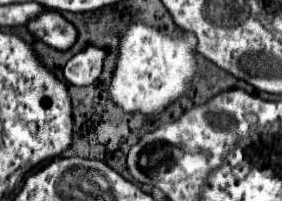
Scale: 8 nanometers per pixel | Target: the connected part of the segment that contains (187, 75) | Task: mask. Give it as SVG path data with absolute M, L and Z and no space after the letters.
M130 24L120 42L120 56L110 82L110 98L124 112L156 114L170 106L176 98L190 90L196 76L196 38L190 32L182 32L172 38L160 28L148 24Z

